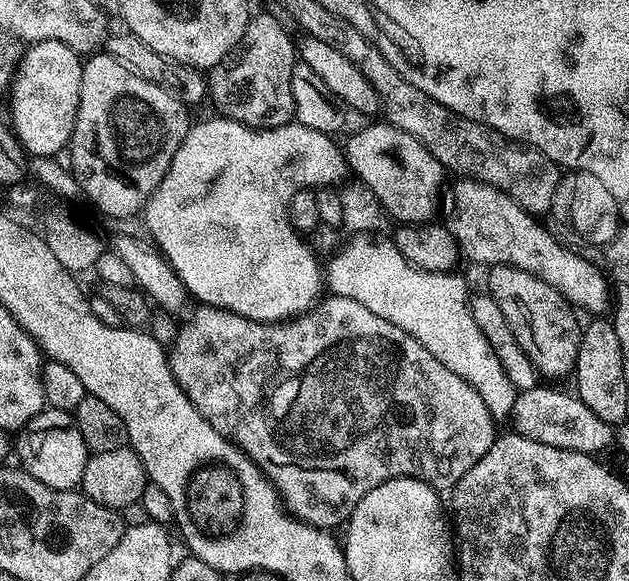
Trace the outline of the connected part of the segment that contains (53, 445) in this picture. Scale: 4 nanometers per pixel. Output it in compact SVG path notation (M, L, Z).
M42 409L17 435L16 458L17 454L21 469L27 470L36 480L40 480L40 484L48 484L48 488L57 490L81 487L88 451L84 436L71 411Z

